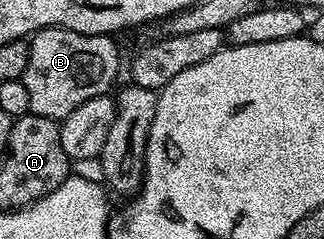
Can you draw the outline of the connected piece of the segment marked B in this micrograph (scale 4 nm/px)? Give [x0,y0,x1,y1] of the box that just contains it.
[21,28,118,122]

